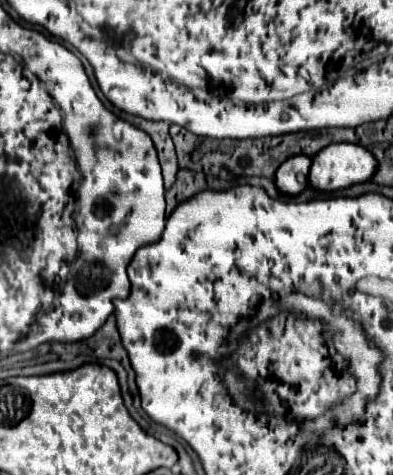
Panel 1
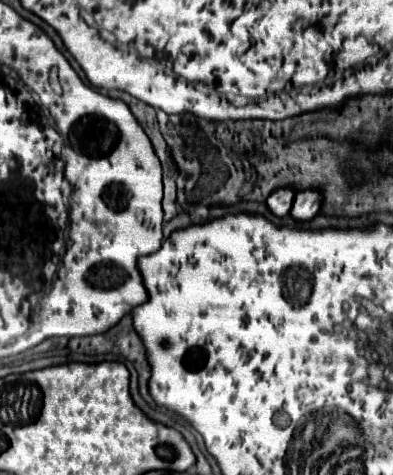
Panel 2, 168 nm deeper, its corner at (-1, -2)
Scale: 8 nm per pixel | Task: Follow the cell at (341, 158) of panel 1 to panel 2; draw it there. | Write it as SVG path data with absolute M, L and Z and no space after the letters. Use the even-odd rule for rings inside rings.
M316 189L316 191L298 191L290 215L298 221L308 221L320 211L320 205L322 205L322 191L320 189Z

